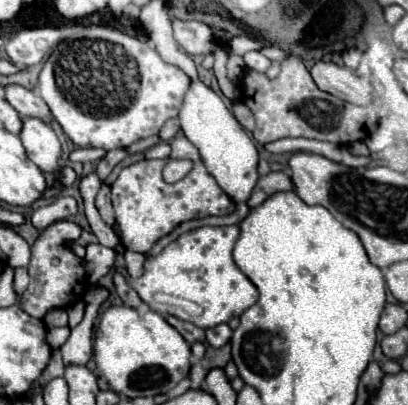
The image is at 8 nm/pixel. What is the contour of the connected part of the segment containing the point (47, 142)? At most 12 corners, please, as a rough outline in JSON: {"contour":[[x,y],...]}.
{"contour":[[38,118],[20,132],[28,158],[42,172],[58,172],[62,144]]}

